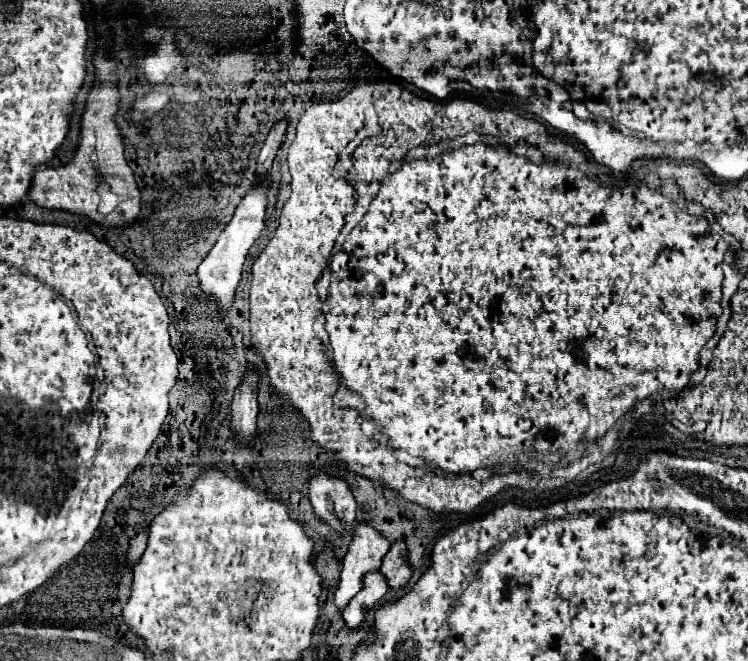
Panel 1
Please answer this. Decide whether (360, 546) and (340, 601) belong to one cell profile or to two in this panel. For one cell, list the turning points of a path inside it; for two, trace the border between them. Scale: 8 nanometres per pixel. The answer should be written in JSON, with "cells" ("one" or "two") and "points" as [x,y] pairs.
{"cells":"one","points":[[353,581]]}

